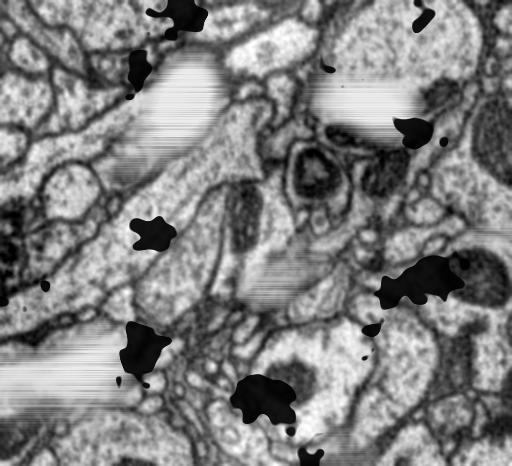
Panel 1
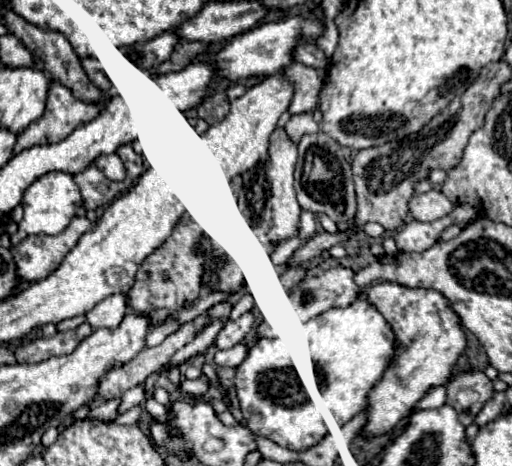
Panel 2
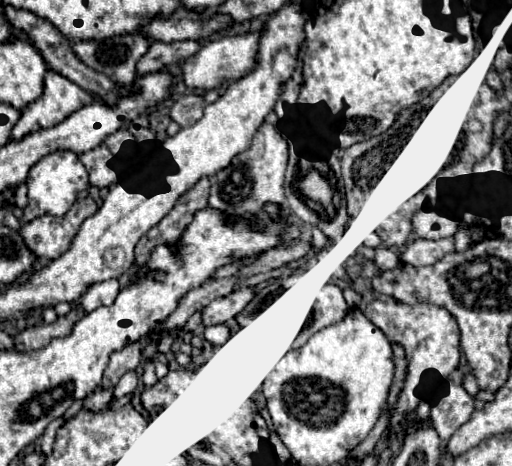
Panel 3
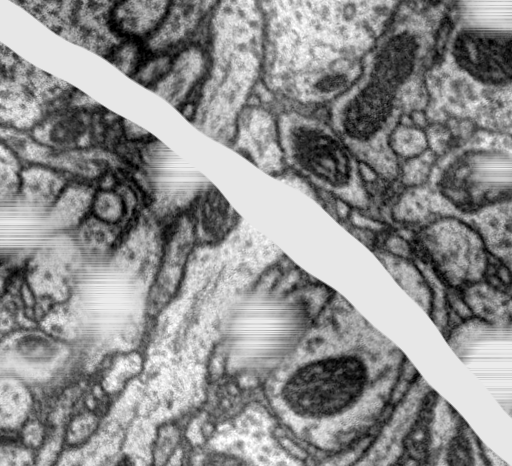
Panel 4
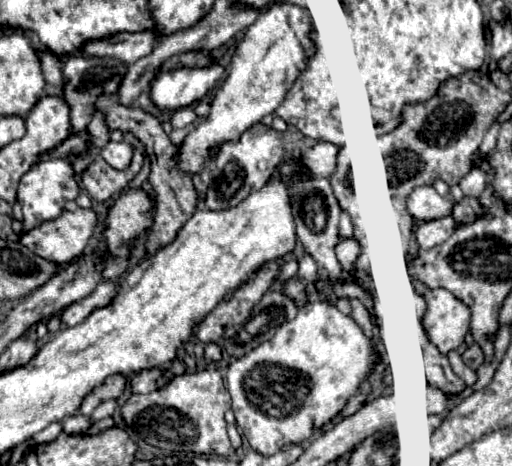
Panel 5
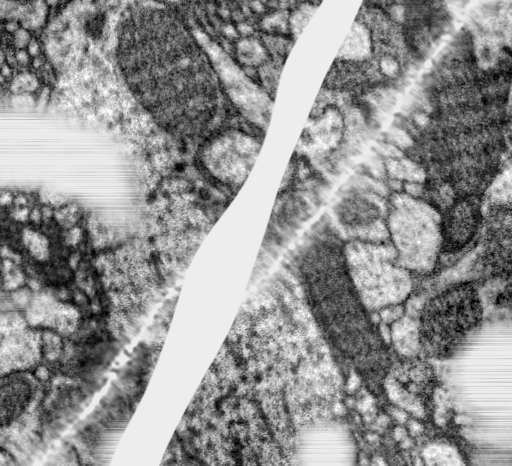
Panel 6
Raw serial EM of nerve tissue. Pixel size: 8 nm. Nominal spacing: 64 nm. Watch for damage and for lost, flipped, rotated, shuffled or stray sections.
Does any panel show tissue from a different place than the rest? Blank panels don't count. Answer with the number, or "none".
6

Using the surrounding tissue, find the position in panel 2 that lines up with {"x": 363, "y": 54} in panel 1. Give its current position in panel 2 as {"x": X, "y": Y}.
{"x": 386, "y": 39}

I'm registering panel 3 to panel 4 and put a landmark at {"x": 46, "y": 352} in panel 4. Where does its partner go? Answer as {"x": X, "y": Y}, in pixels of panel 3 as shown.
{"x": 19, "y": 257}

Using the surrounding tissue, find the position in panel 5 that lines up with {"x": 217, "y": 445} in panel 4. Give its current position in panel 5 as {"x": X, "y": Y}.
{"x": 169, "y": 401}

